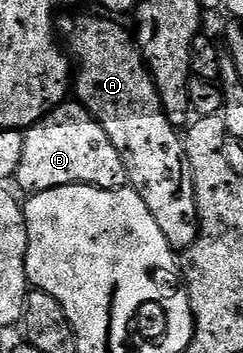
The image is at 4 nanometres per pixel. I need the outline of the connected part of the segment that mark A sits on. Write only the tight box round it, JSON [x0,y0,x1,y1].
[58,16,200,251]

